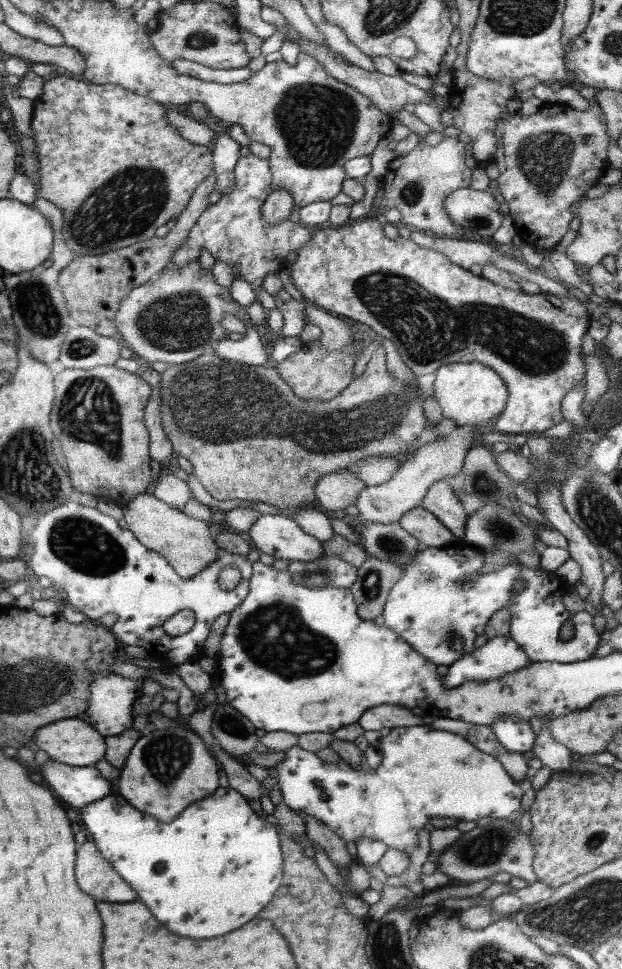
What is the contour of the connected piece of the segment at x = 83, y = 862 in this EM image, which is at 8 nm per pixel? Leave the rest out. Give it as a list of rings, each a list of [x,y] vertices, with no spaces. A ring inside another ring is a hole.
[[[87,841],[76,852],[76,882],[80,890],[100,902],[130,902],[138,898],[93,842]]]

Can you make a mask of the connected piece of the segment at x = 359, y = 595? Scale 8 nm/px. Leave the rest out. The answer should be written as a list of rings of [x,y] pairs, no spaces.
[[[369,557],[357,568],[357,577],[351,586],[353,599],[357,604],[357,612],[362,620],[374,621],[383,614],[384,604],[388,598],[390,589],[400,580],[405,566],[394,560],[380,560]]]

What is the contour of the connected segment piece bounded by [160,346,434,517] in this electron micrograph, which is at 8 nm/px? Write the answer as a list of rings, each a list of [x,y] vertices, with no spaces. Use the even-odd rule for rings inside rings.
[[[382,346],[374,351],[370,356],[366,370],[362,372],[362,376],[358,376],[350,383],[343,392],[339,393],[336,398],[324,401],[310,400],[304,402],[294,395],[288,383],[284,382],[277,374],[277,370],[273,364],[269,366],[247,366],[239,363],[231,363],[230,361],[221,360],[219,357],[213,356],[212,353],[200,356],[195,360],[185,364],[172,365],[168,370],[162,372],[161,388],[161,416],[162,426],[166,436],[171,440],[173,450],[176,455],[185,456],[193,467],[193,474],[200,481],[203,487],[210,493],[212,498],[216,500],[254,500],[258,502],[266,502],[278,507],[282,511],[282,515],[290,517],[292,511],[302,508],[308,508],[316,502],[316,494],[314,487],[317,481],[328,474],[334,472],[347,471],[350,464],[355,464],[357,460],[364,457],[383,457],[384,455],[395,455],[396,453],[413,452],[424,440],[425,427],[427,422],[427,414],[424,411],[424,404],[427,405],[432,398],[432,394],[421,390],[418,382],[414,385],[406,385],[406,383],[393,378],[387,372],[386,356]]]

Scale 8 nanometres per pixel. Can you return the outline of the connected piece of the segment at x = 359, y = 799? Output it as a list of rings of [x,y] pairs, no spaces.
[[[427,725],[392,727],[390,733],[382,737],[381,752],[383,760],[378,768],[372,769],[365,763],[364,769],[355,769],[344,760],[323,761],[316,753],[298,745],[286,749],[284,760],[273,766],[282,792],[282,803],[297,815],[307,814],[308,817],[321,821],[345,844],[367,837],[379,841],[388,849],[396,848],[408,854],[419,846],[418,832],[432,818],[451,818],[464,822],[477,822],[484,817],[509,819],[521,808],[524,792],[520,784],[506,772],[502,763],[453,732]]]

